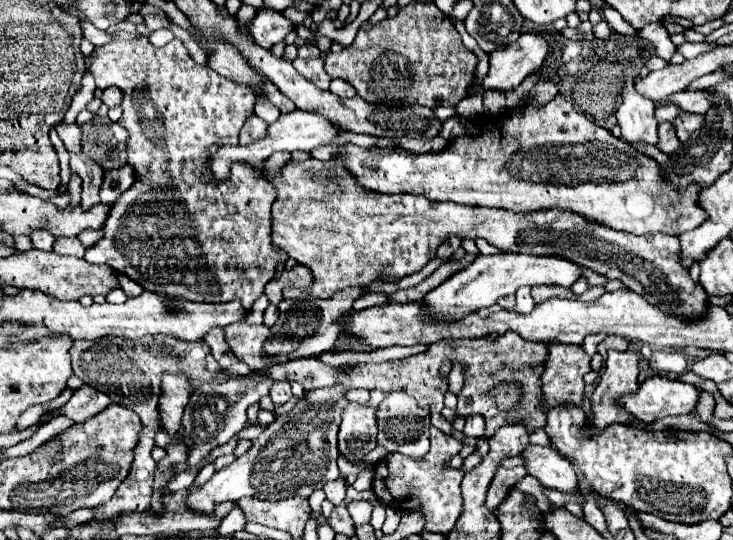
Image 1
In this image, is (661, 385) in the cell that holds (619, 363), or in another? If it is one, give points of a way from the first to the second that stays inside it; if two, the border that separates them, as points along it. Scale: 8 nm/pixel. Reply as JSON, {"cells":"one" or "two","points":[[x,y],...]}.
{"cells":"two","points":[[636,420],[636,417],[631,416],[628,412],[621,410],[621,407],[617,406],[616,399],[636,392],[639,389],[639,384]]}

